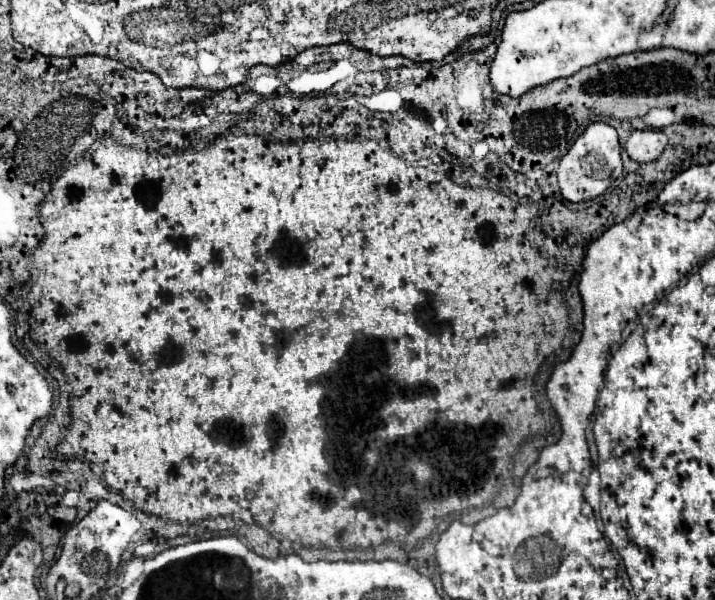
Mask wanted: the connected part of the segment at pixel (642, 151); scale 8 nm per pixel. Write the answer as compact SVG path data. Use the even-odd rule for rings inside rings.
M633 130L625 144L625 150L635 162L645 164L659 158L665 146L667 136L661 130Z

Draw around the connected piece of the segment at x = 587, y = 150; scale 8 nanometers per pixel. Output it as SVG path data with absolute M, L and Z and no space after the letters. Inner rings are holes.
M593 122L585 128L585 132L575 140L571 150L563 156L559 166L559 190L565 200L569 202L581 202L591 200L595 196L601 196L615 178L619 178L623 172L621 166L621 148L617 130L605 122Z

